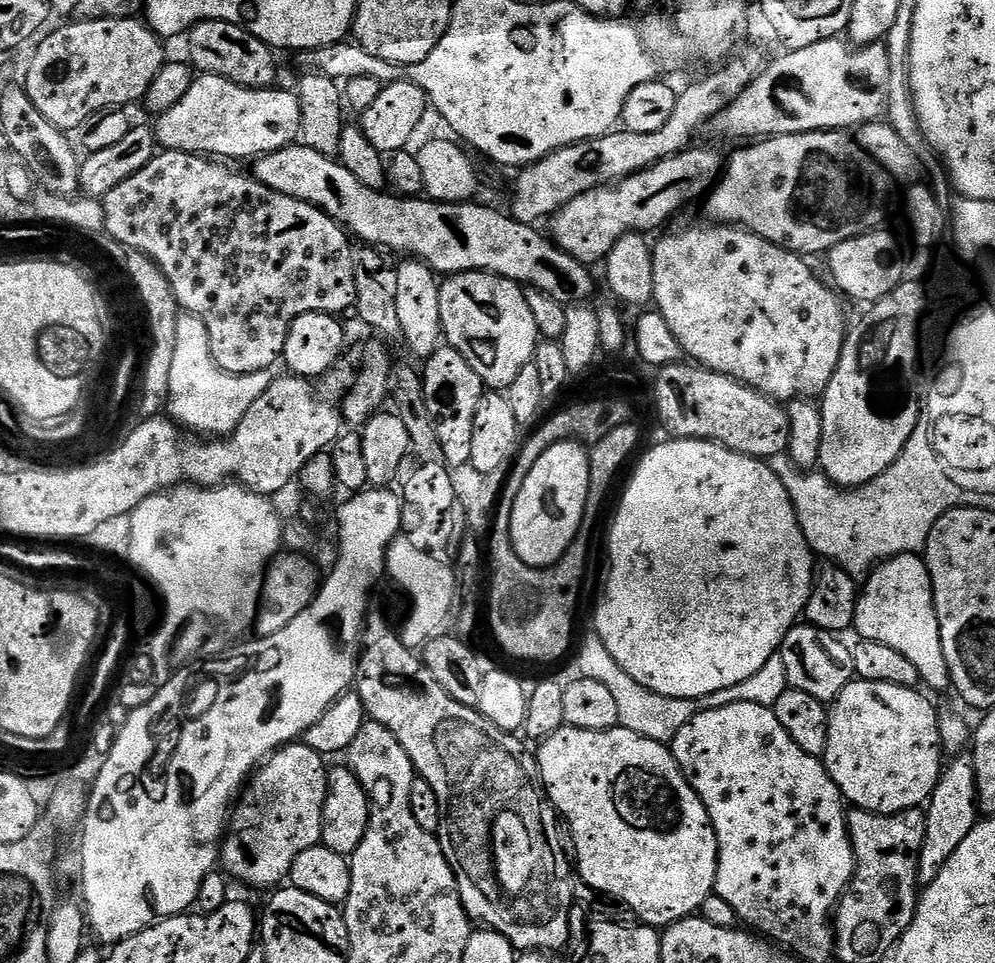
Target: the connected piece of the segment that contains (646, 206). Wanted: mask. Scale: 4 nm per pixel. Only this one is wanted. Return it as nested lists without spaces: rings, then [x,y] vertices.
[[[689,147],[670,158],[633,176],[627,176],[607,188],[595,188],[562,206],[551,217],[551,239],[566,254],[587,266],[607,261],[610,250],[628,232],[652,234],[655,228],[663,229],[675,212],[680,212],[691,200],[705,195],[715,185],[726,163],[712,148]]]

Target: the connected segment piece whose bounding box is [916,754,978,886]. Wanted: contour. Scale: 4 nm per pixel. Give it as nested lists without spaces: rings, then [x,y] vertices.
[[[956,754],[947,761],[941,771],[940,780],[926,805],[926,838],[922,842],[920,861],[916,871],[916,879],[921,885],[928,885],[938,878],[942,866],[950,862],[950,854],[962,846],[966,834],[974,830],[978,823],[978,801],[976,799],[976,771],[972,765],[972,757],[968,754]]]

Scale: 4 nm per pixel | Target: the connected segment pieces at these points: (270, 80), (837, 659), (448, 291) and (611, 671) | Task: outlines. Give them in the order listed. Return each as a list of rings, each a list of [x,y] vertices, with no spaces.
[[[203,20],[201,24],[188,29],[187,40],[187,59],[197,73],[221,76],[247,88],[271,88],[277,83],[273,49],[254,38],[254,34],[250,34],[242,26],[221,20]]]
[[[807,622],[797,623],[790,634],[786,634],[778,653],[778,660],[784,663],[787,683],[825,702],[831,702],[840,696],[844,687],[856,676],[852,648],[840,640],[843,639],[839,635],[813,628]]]
[[[457,272],[449,275],[440,286],[440,317],[444,327],[443,339],[447,347],[458,350],[462,358],[484,380],[492,390],[506,390],[518,378],[522,366],[533,363],[536,345],[542,337],[530,314],[530,306],[524,297],[525,289],[520,284],[504,276],[495,276],[493,272]]]
[[[589,634],[580,644],[580,653],[576,656],[576,668],[585,680],[597,680],[610,690],[614,702],[618,702],[619,727],[626,730],[634,730],[634,734],[642,734],[642,738],[657,740],[660,744],[668,744],[690,722],[696,717],[697,712],[704,712],[710,707],[707,699],[683,700],[682,698],[666,698],[662,694],[654,694],[646,686],[634,682],[618,662],[614,662],[614,654],[606,650],[606,642],[595,634]]]

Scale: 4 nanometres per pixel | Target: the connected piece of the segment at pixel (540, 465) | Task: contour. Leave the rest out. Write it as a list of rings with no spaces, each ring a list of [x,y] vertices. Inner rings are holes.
[[[560,440],[526,474],[526,482],[522,482],[522,490],[518,490],[518,498],[514,498],[514,506],[510,514],[510,534],[512,545],[531,568],[548,568],[551,564],[557,564],[566,554],[566,550],[572,547],[575,536],[584,522],[588,491],[590,490],[590,466],[589,449],[579,440]]]

